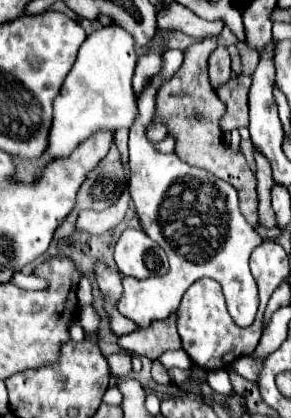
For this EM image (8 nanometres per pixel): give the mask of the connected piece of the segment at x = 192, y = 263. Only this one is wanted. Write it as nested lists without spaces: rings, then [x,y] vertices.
[[[154,83],[154,87],[150,87],[150,91],[146,91],[146,95],[142,95],[142,99],[138,99],[140,115],[138,115],[136,123],[132,123],[130,141],[128,141],[130,173],[132,173],[130,195],[136,205],[136,213],[140,217],[142,229],[166,251],[168,261],[170,261],[170,271],[162,277],[148,277],[148,279],[124,277],[122,279],[124,291],[118,301],[118,311],[124,317],[128,317],[130,321],[134,321],[138,329],[146,329],[152,321],[168,319],[178,309],[182,295],[188,291],[188,287],[194,281],[198,281],[200,277],[210,277],[220,283],[222,293],[226,297],[228,313],[234,319],[234,323],[240,327],[248,327],[248,325],[252,325],[259,306],[258,287],[256,287],[256,281],[250,273],[248,259],[250,259],[250,253],[254,251],[254,247],[258,247],[262,243],[262,239],[258,237],[254,227],[248,225],[246,219],[242,217],[242,213],[238,209],[238,193],[234,191],[234,187],[230,187],[226,181],[210,175],[208,171],[204,171],[200,167],[182,163],[176,155],[158,153],[154,149],[154,145],[146,139],[144,129],[154,115],[154,95],[160,85],[162,83]]]

